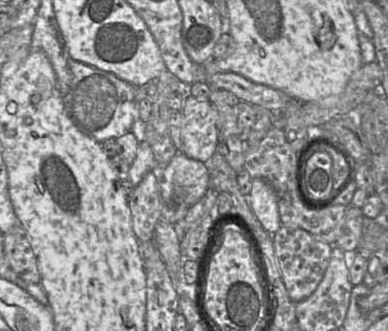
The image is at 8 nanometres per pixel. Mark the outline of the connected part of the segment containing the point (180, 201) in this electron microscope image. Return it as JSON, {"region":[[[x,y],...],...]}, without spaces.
{"region":[[[177,153],[159,173],[159,190],[167,206],[190,208],[210,187],[205,163]]]}

